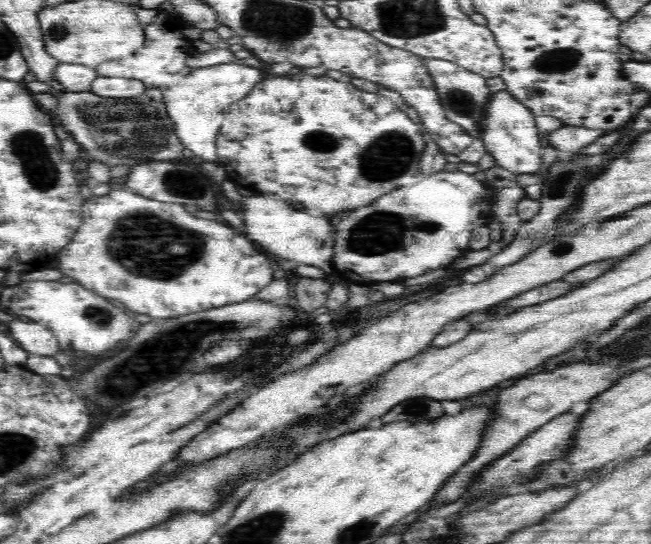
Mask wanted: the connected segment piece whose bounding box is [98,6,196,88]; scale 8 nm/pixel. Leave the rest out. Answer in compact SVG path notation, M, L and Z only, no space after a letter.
M140 6L137 12L137 20L140 27L144 30L146 42L140 52L136 52L136 56L126 58L122 62L108 62L108 64L100 64L98 66L98 74L100 76L122 76L122 78L138 78L142 80L148 88L166 88L170 86L168 76L176 74L178 70L186 68L186 60L188 56L194 55L194 47L190 48L190 40L188 40L181 32L181 21L175 15L169 15L161 8L144 9Z

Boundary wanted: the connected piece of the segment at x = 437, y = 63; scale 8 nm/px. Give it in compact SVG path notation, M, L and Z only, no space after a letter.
M425 59L428 74L434 81L435 89L438 91L444 114L448 120L460 125L469 135L481 138L481 120L485 117L487 100L492 96L488 88L487 80L475 72L466 70L453 62L440 59Z

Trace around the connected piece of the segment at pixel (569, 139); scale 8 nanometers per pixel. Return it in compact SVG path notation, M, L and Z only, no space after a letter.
M564 125L553 130L548 135L548 144L562 152L577 152L580 148L588 146L596 138L600 138L606 130L597 128L584 128L582 126Z

